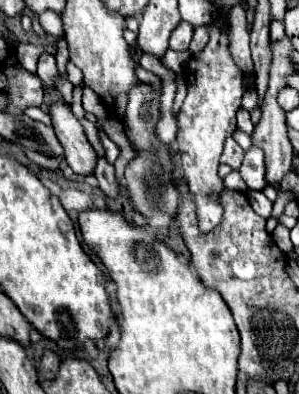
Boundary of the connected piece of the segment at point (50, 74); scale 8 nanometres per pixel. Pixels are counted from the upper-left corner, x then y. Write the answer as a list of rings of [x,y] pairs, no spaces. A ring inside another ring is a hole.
[[[46,52],[38,60],[38,76],[44,82],[44,86],[50,90],[56,88],[58,80],[64,80],[57,69],[55,57],[52,54],[46,54]]]

